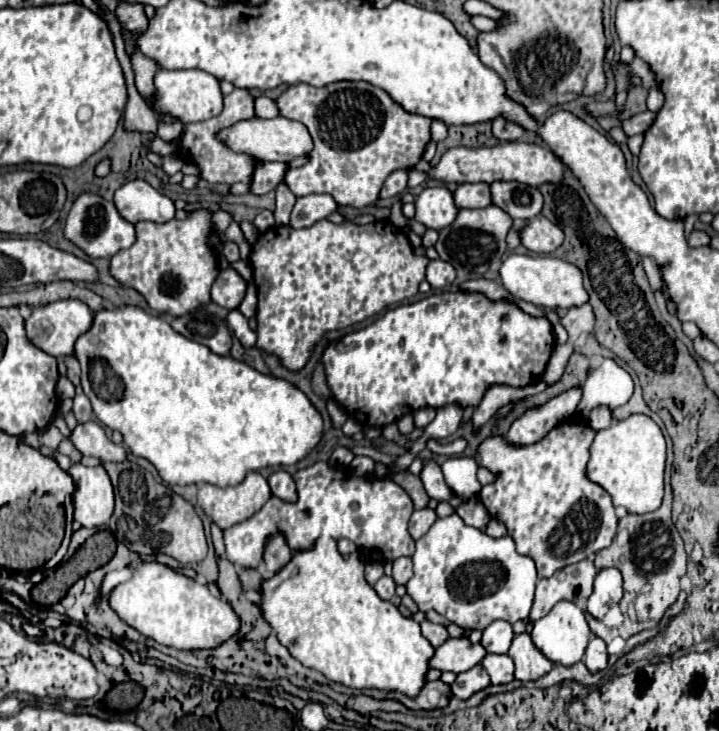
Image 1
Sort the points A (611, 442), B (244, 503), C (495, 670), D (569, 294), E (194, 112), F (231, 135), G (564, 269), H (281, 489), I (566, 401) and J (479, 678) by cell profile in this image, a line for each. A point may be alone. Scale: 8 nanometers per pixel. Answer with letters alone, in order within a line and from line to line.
A
B
C
D G
E
F
H
I
J

